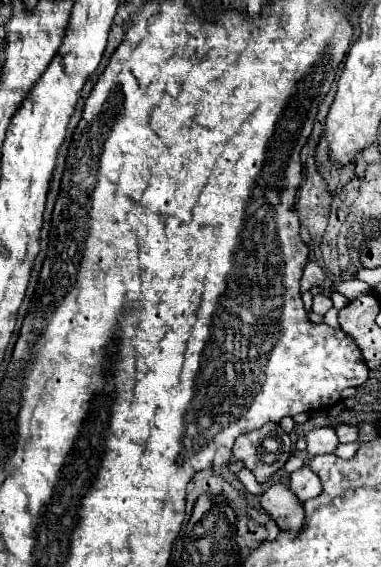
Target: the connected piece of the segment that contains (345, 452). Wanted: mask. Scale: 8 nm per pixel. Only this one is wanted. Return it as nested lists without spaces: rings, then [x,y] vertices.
[[[360,441],[344,443],[344,445],[340,445],[340,447],[334,449],[334,455],[336,455],[336,457],[342,457],[342,459],[352,459],[354,453],[358,451],[358,447],[360,447]]]

